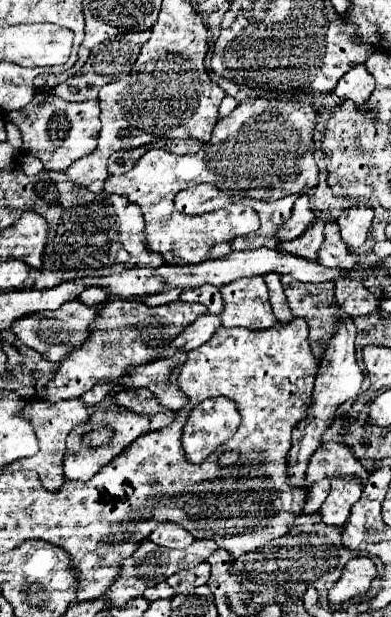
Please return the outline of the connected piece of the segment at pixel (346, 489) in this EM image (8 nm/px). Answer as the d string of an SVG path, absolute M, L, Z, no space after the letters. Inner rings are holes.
M352 476L334 478L332 490L320 508L322 520L330 526L344 526L350 516L350 508L360 498L360 492L362 492L360 478L352 478Z

